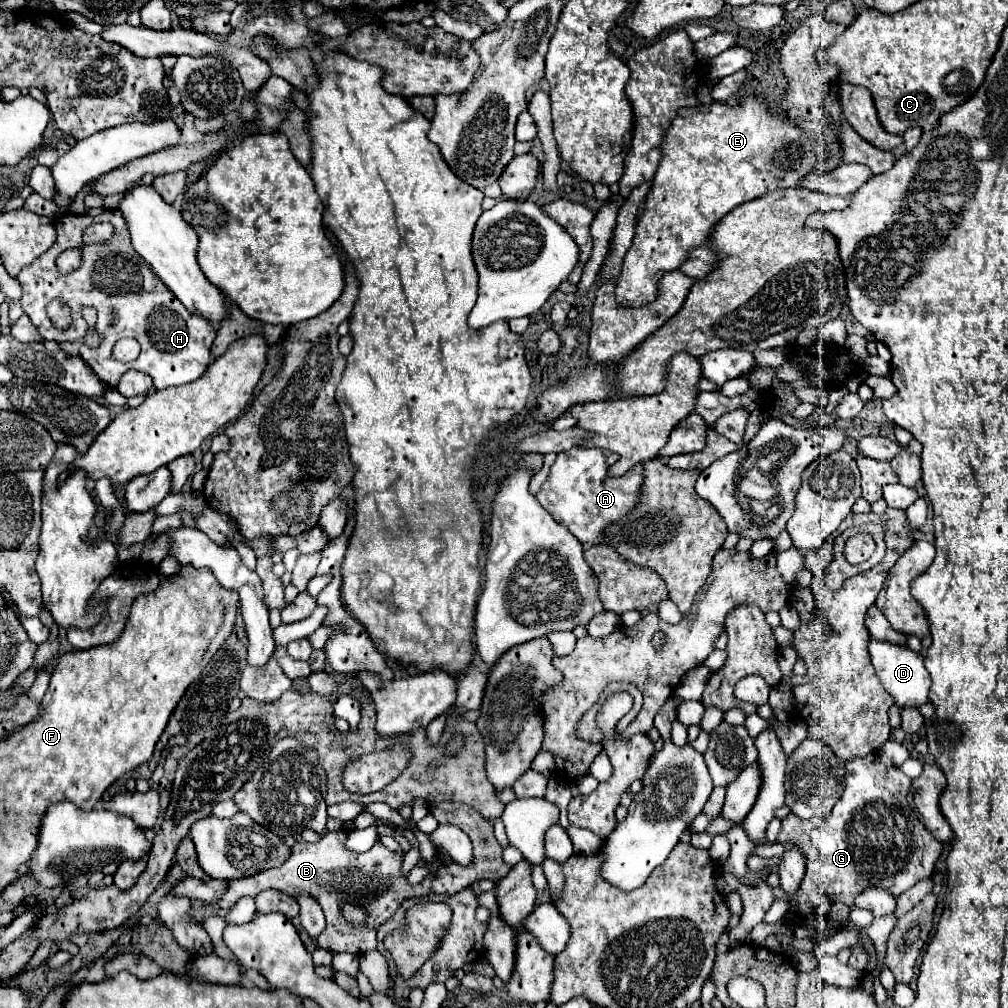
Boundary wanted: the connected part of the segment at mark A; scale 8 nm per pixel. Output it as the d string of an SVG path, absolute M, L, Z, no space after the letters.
M572 448L560 452L550 468L546 482L536 494L538 502L562 524L566 526L582 544L610 544L606 530L628 516L632 508L642 502L644 484L644 464L632 466L624 476L608 476L608 468L618 460L614 452L602 448Z

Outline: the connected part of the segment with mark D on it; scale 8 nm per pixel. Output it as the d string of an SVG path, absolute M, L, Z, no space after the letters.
M870 640L868 652L872 658L872 664L876 668L876 674L882 682L882 686L892 694L894 702L902 708L906 706L922 706L928 702L928 692L930 692L930 676L928 670L924 668L924 656L912 652L908 646L900 644L888 644L888 642L876 642Z

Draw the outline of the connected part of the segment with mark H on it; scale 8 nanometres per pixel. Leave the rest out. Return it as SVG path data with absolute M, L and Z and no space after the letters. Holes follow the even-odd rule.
M104 210L100 216L94 218L64 214L56 220L56 232L58 232L56 244L16 276L16 280L22 284L20 304L44 340L56 342L82 340L88 328L82 316L82 308L92 306L98 312L96 328L102 334L102 346L96 350L82 346L80 356L106 386L114 388L120 376L132 368L150 374L156 390L190 384L206 372L208 364L212 362L210 348L216 338L216 328L202 316L188 312L186 306L160 282L160 278L152 272L152 268L134 252L126 230L126 222L118 210ZM96 222L110 222L114 226L114 236L104 244L84 244L82 242L84 230ZM74 246L82 246L82 264L78 270L62 276L56 272L56 254ZM54 298L64 300L72 308L74 324L66 332L56 330L46 316L44 308ZM112 308L116 308L114 326L110 324ZM120 338L134 338L142 346L140 356L130 364L120 364L110 356L112 346Z

